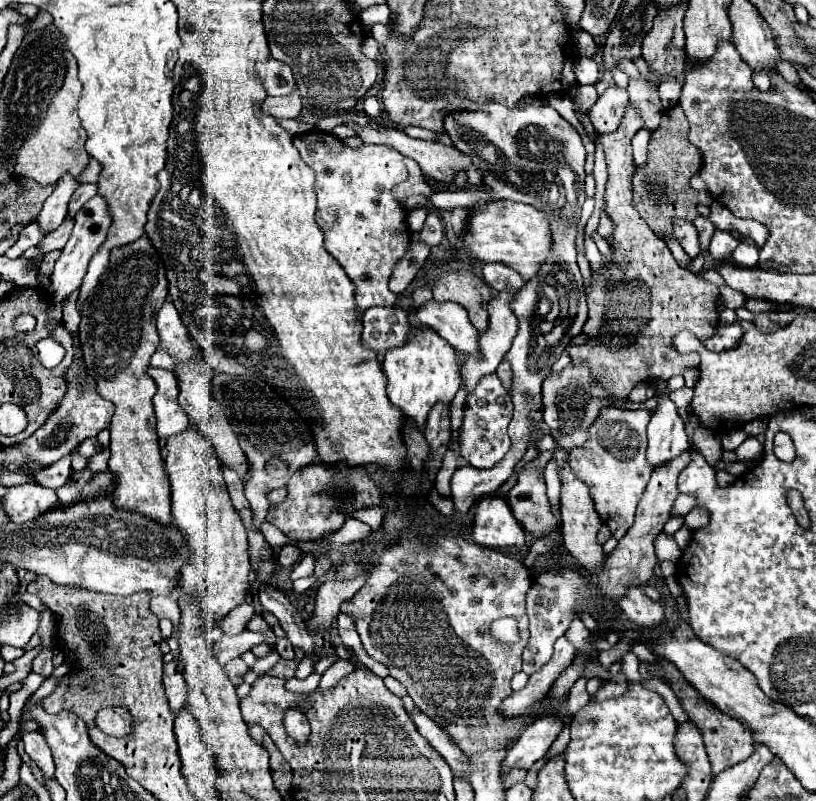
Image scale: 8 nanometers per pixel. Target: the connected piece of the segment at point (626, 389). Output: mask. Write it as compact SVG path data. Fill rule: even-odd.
M628 103L620 127L614 133L604 133L600 137L608 163L606 209L616 225L614 239L618 239L618 243L612 243L612 247L618 261L604 259L606 269L592 275L592 289L588 295L590 313L582 329L590 335L590 341L580 347L568 347L570 357L574 361L586 359L592 367L592 375L602 379L606 389L618 397L628 397L632 387L640 381L654 377L670 379L688 367L698 367L698 353L678 353L672 339L678 331L690 329L704 343L718 327L718 287L684 271L672 257L668 245L642 223L642 217L630 203L630 175L634 171L630 139L642 125L640 111ZM666 271L672 273L666 277Z

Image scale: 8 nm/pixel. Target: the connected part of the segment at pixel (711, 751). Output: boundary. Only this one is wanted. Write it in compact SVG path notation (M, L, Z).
M656 657L656 659L658 659L660 665L650 665L650 669L652 669L654 673L658 673L658 675L670 679L672 689L674 689L674 693L678 695L678 699L682 701L682 705L684 705L684 709L686 709L690 721L692 721L692 723L698 723L698 729L702 731L702 737L704 737L704 743L706 743L706 753L708 753L710 763L712 763L712 773L718 775L718 773L724 771L726 767L732 767L734 763L740 763L740 761L748 759L748 757L754 753L754 743L756 743L754 733L752 733L748 727L744 727L742 723L730 719L728 715L724 715L724 713L720 713L720 711L716 711L716 709L712 709L710 703L706 703L706 701L698 695L698 691L694 691L694 687L686 685L684 677L678 673L678 669L676 669L670 661L660 659L660 657Z

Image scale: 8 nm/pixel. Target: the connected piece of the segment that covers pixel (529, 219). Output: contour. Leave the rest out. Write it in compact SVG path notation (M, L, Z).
M490 201L474 211L466 231L466 255L458 253L460 259L474 257L480 261L502 261L510 263L524 281L530 281L538 269L542 267L544 259L552 251L552 231L550 221L544 211L516 201Z

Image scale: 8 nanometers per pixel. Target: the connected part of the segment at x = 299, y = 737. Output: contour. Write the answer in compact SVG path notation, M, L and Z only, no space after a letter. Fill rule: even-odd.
M288 709L284 713L284 729L286 733L298 743L298 745L304 745L308 735L310 735L310 725L308 725L308 719L302 711L298 709Z

